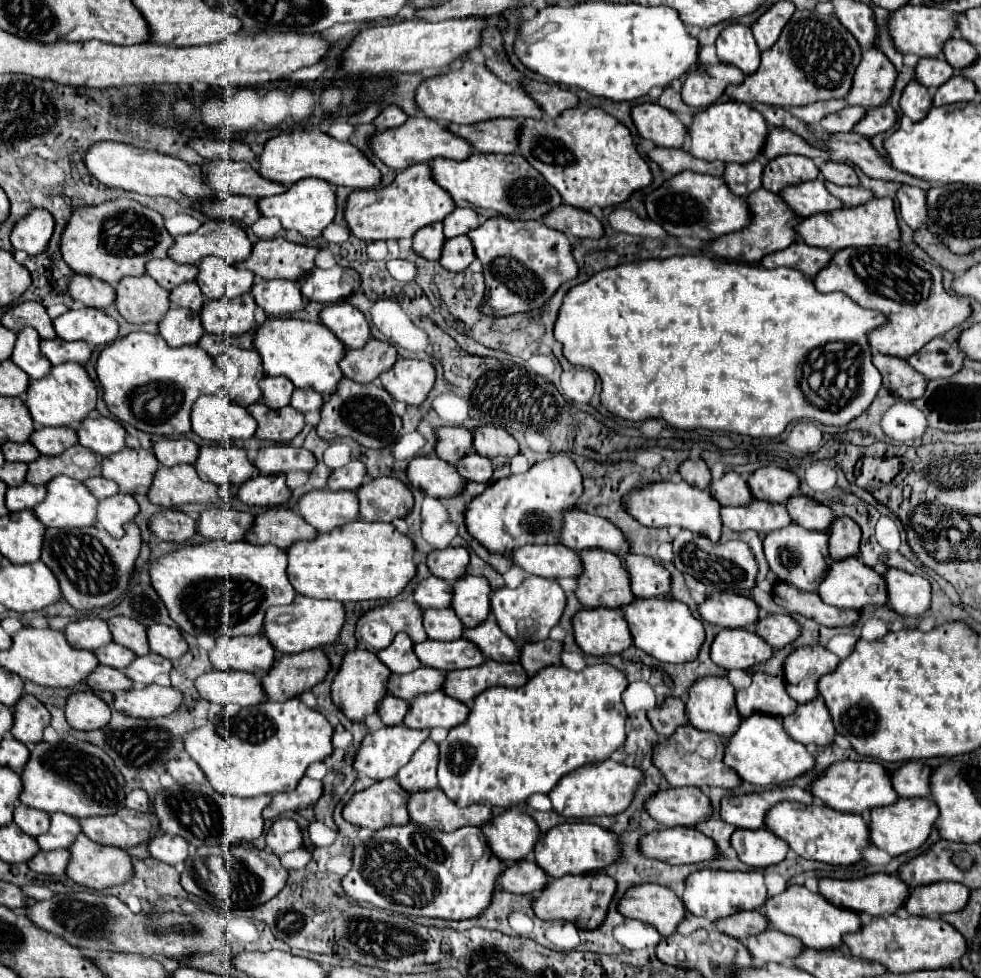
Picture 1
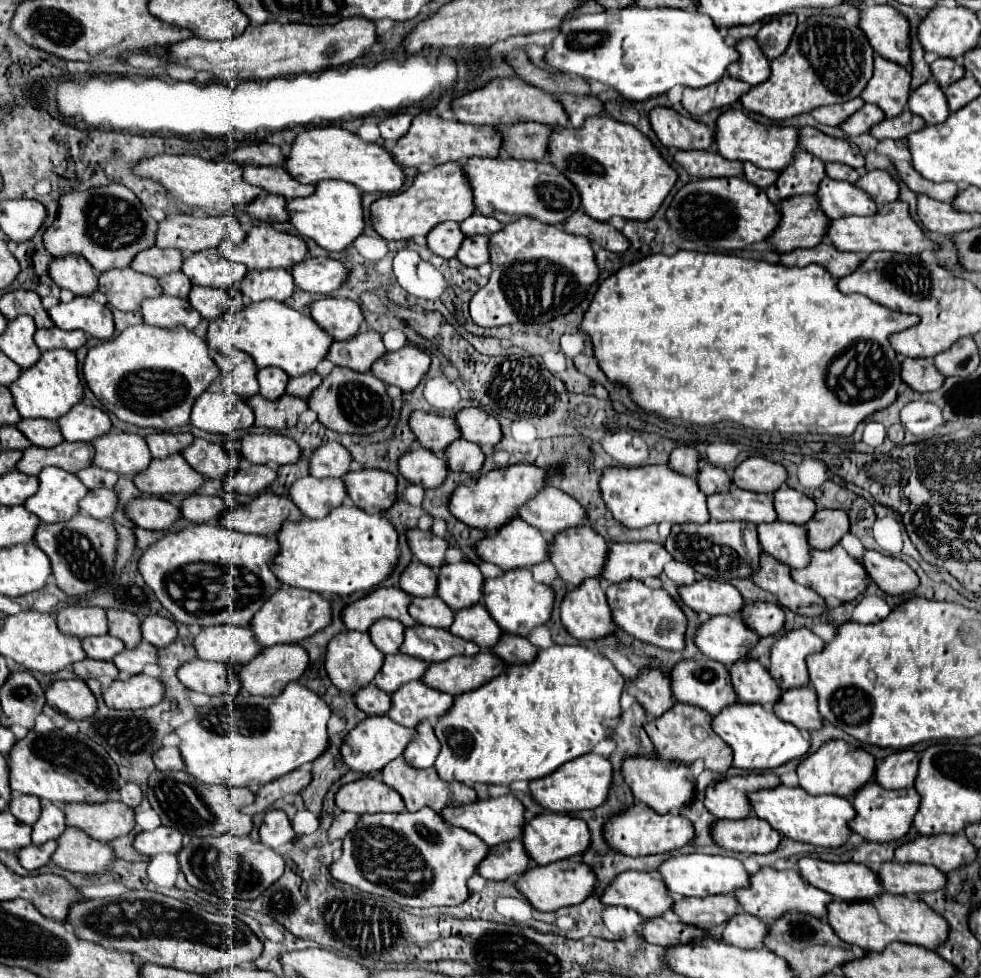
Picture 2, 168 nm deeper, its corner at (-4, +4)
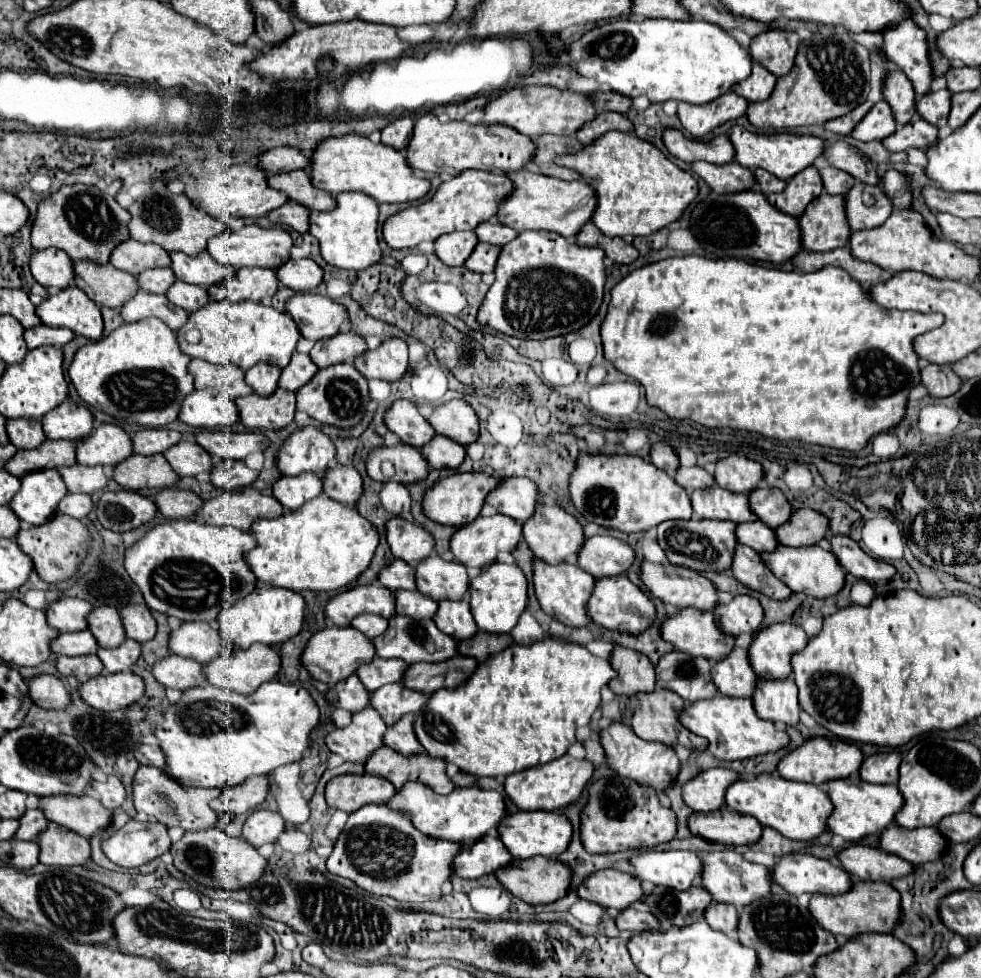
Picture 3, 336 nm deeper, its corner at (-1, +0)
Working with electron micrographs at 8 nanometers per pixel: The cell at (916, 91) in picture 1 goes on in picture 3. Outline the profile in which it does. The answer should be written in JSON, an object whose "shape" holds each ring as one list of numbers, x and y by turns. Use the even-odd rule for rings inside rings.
{"shape":[[948,89,932,91,916,103,916,111,922,115,924,121,936,127,944,127,948,121,948,113,950,113,950,97,952,93]]}

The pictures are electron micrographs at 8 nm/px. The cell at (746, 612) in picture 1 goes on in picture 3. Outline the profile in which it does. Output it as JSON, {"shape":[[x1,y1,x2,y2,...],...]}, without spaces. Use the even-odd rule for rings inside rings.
{"shape":[[644,561,640,579,656,599,678,609,692,605,702,611,712,611,718,603,716,587,698,571,688,571,688,567]]}

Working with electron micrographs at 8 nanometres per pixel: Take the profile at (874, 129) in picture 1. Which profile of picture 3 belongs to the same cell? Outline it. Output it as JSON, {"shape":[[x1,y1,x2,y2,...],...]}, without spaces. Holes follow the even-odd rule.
{"shape":[[910,121,890,137,886,137,884,147,892,153,896,151,908,151,912,147,926,151,928,147,938,143,938,129,932,127,928,121]]}

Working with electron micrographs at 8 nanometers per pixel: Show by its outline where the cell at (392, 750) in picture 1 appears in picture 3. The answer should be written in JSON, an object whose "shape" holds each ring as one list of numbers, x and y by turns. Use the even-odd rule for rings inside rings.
{"shape":[[364,707,358,713,352,713,352,721,346,727,330,731,324,741,332,753,338,753,344,761,364,763,374,749,382,747,382,737,386,725,372,707]]}

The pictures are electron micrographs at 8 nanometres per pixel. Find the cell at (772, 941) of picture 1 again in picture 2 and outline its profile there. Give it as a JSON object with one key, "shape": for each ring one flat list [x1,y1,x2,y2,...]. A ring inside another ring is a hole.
{"shape":[[739,911,731,921,727,921,723,939,735,947,759,949,759,947,765,947,763,939,765,935,769,935,769,929,771,929,769,923,763,923,753,915]]}

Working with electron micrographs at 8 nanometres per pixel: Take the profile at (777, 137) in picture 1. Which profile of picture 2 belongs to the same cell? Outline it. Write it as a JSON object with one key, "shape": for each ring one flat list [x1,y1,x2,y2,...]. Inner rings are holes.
{"shape":[[799,127,799,147,823,159,825,163,837,161,855,169,863,167,863,157,855,145,851,145,847,139,833,139,815,127]]}

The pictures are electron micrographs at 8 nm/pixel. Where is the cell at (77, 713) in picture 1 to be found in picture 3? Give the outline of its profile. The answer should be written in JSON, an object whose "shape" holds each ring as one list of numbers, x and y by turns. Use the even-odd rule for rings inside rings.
{"shape":[[36,675,28,679,28,693,32,701,44,709,66,709,70,705,64,683,54,675]]}

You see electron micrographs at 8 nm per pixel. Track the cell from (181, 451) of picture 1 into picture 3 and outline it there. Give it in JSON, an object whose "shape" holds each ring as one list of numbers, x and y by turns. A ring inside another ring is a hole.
{"shape":[[142,429,142,431,138,431,132,437,132,447,134,447,134,453,154,455,154,453,162,453,162,451,170,449,178,441,180,441,180,433,178,431,170,431,170,429]]}

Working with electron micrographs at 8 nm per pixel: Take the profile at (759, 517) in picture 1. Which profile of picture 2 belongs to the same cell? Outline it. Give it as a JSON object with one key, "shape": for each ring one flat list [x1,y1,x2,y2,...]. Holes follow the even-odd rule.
{"shape":[[733,489,707,497,711,521,749,521,749,523,771,523,777,519,773,509,773,497,767,493,753,493]]}

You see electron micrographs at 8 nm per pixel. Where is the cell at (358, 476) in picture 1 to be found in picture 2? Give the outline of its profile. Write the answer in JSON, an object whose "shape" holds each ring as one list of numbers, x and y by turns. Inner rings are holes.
{"shape":[[327,443,321,445,313,459,311,459,311,475,317,479,327,479,327,477,343,477,349,473,353,457,349,451,339,445,339,443]]}

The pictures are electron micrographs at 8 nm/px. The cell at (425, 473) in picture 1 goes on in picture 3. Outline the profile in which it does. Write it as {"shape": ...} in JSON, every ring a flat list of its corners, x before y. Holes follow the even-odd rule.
{"shape":[[380,445,368,453,366,473,374,481,396,481,406,485,422,481,428,475,428,463,412,445]]}

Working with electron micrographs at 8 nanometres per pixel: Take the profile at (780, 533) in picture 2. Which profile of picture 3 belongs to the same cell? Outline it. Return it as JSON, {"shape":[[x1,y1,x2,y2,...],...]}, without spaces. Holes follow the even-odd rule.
{"shape":[[762,521,738,523,736,525,736,539,740,545,748,545,758,553,772,551,772,547,778,547,774,531,768,529,768,525,764,525]]}

